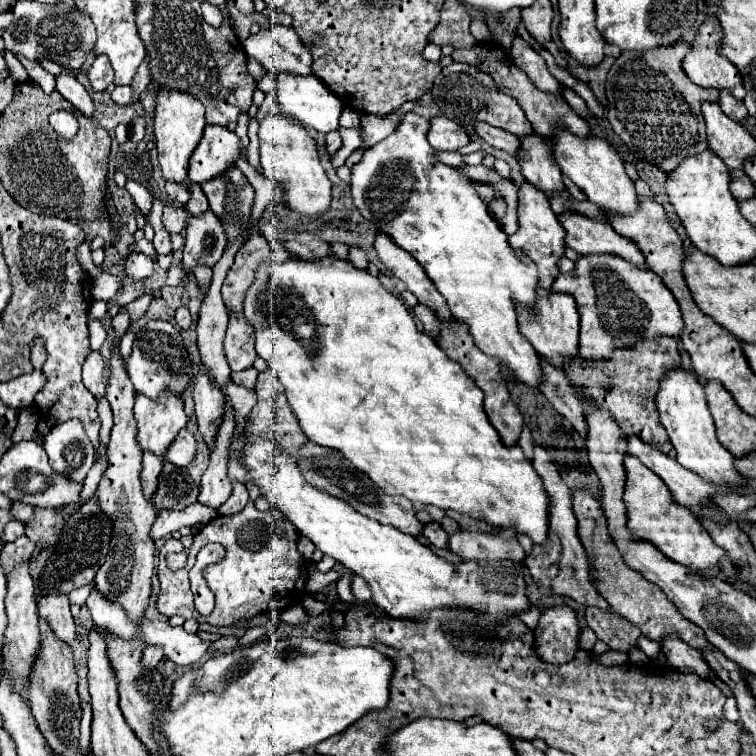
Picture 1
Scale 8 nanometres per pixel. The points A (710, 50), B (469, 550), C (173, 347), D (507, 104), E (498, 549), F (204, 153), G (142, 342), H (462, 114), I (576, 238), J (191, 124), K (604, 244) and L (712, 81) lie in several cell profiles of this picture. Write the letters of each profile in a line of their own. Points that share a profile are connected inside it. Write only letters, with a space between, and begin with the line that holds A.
A L
B E
C G
D H
F
I K
J

